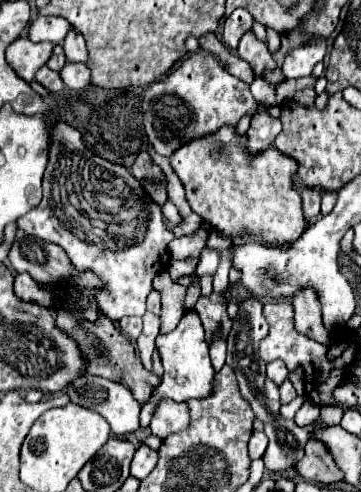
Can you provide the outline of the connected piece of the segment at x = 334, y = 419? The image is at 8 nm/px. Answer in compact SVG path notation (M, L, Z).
M322 406L322 416L320 416L320 420L326 422L328 426L340 424L340 420L342 420L342 408L336 408L336 406Z

